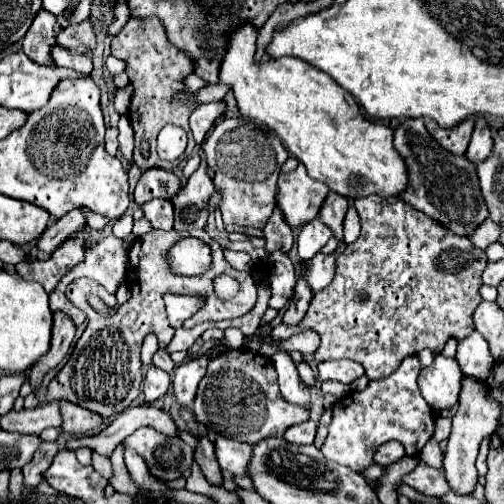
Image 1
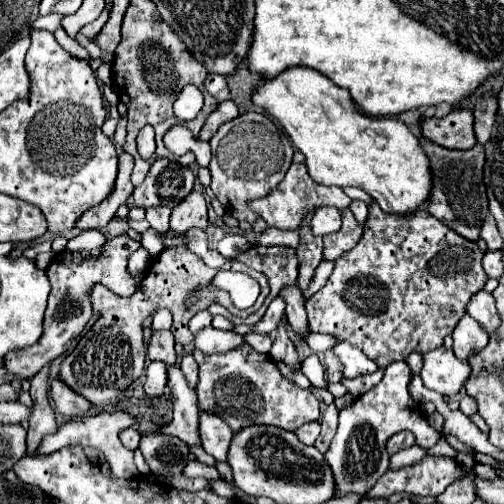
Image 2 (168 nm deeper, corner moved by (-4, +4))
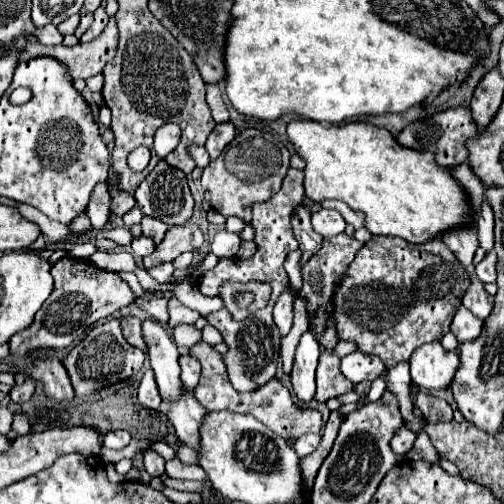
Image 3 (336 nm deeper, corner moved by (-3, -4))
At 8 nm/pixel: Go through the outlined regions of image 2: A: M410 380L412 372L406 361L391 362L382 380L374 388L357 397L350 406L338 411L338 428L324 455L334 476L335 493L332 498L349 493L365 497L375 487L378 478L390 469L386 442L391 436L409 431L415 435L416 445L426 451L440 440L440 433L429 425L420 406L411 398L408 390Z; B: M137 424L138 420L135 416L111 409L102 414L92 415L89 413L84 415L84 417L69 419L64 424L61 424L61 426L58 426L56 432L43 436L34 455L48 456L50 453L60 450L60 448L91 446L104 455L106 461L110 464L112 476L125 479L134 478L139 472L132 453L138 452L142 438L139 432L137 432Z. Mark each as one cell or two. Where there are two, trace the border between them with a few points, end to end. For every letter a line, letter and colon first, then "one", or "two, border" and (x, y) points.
A: one
B: two, border (135, 425), (126, 427), (119, 434), (121, 445), (132, 452)

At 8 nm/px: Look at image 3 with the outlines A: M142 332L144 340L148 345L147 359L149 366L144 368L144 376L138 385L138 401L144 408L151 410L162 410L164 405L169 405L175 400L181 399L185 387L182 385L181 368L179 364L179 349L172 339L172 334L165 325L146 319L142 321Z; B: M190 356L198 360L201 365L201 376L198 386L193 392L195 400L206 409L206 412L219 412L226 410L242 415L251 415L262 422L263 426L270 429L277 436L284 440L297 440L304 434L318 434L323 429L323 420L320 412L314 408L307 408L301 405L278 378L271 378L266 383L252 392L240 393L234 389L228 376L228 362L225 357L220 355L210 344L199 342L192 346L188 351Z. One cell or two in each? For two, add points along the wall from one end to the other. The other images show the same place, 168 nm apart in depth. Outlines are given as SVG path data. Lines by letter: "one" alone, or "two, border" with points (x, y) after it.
A: two, border (150, 366), (154, 374), (156, 387), (164, 404)
B: one

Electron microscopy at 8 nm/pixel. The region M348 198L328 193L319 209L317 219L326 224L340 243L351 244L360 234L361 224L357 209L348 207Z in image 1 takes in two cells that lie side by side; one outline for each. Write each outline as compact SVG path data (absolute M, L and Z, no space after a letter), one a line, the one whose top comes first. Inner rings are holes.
M328 193L326 200L323 201L322 208L319 209L317 219L322 220L323 224L326 224L336 239L340 243L343 241L343 222L348 209L348 198L336 193Z
M348 207L344 222L343 222L343 241L344 243L351 244L357 240L360 234L361 224L360 217L357 209Z

